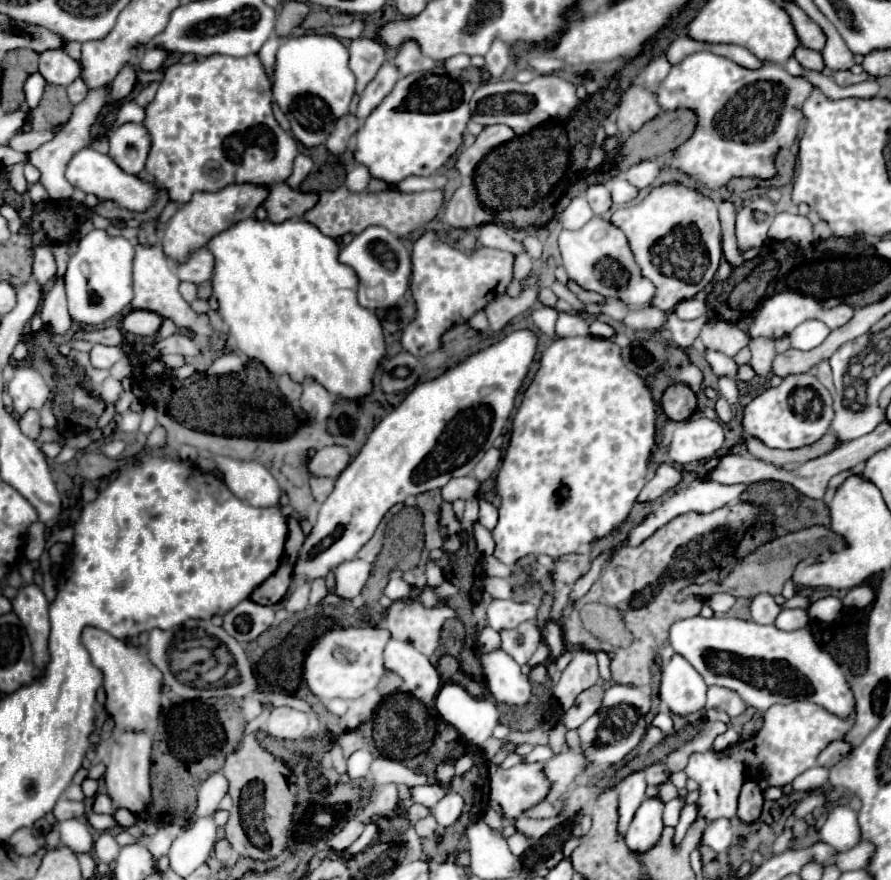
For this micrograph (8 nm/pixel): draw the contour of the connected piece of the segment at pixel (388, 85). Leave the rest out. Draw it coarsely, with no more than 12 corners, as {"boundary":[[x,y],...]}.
{"boundary":[[387,61],[361,93],[357,117],[365,119],[399,81]]}

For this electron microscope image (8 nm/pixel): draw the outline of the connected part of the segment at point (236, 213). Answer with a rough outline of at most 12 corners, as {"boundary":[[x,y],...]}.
{"boundary":[[269,185],[199,191],[169,219],[163,251],[185,261],[251,217]]}

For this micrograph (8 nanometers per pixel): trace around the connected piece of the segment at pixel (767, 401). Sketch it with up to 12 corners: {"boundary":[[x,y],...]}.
{"boundary":[[811,373],[753,397],[743,435],[773,449],[821,439],[831,393]]}

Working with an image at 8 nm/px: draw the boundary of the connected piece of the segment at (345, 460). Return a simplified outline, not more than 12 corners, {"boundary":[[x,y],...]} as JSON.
{"boundary":[[329,445],[311,457],[313,475],[337,477],[351,461],[349,449]]}

